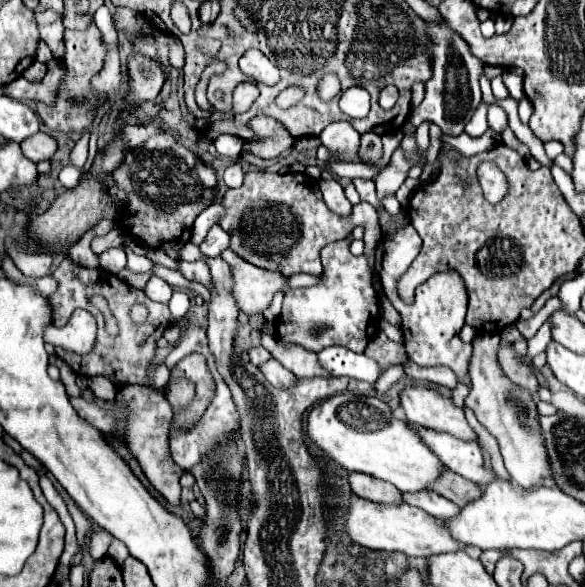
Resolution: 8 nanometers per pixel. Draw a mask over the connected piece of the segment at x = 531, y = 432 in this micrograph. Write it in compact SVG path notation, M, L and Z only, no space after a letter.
M484 335L472 341L474 351L470 359L470 395L466 397L466 405L474 411L476 419L498 439L500 453L504 457L504 465L512 477L514 483L518 483L524 489L532 489L536 485L542 485L544 479L552 477L552 465L548 461L540 421L538 421L538 409L528 393L528 389L522 389L514 385L500 369L496 359L500 337L498 335Z

